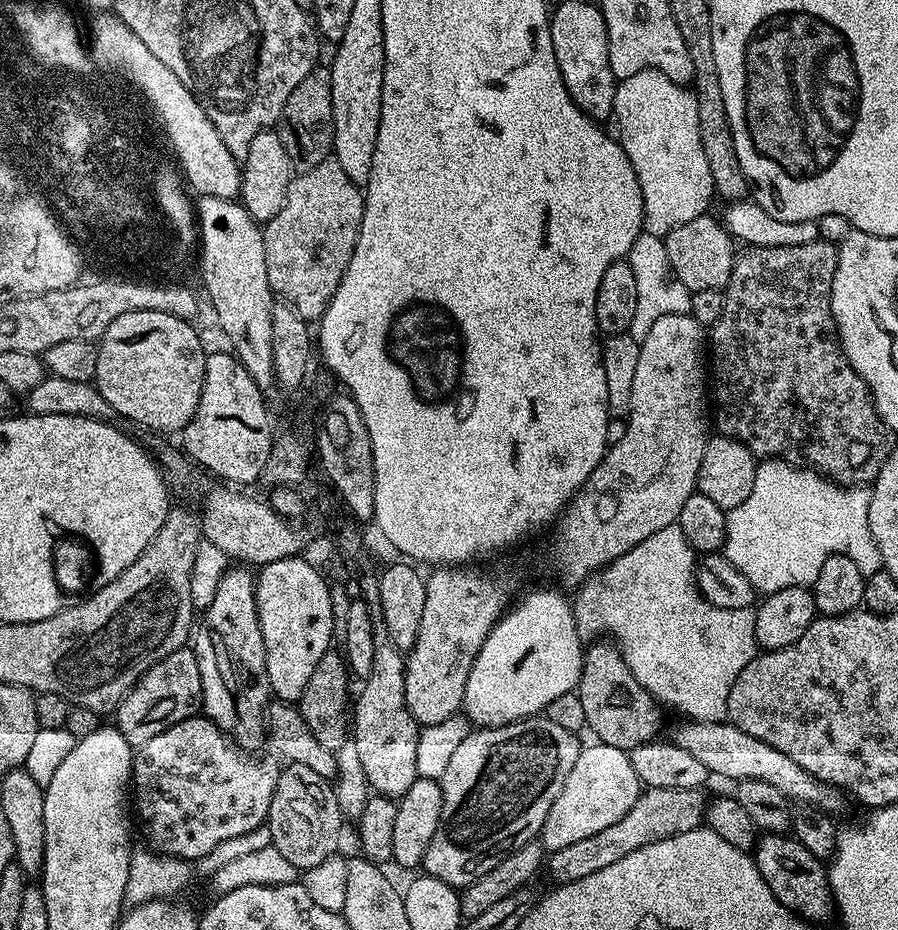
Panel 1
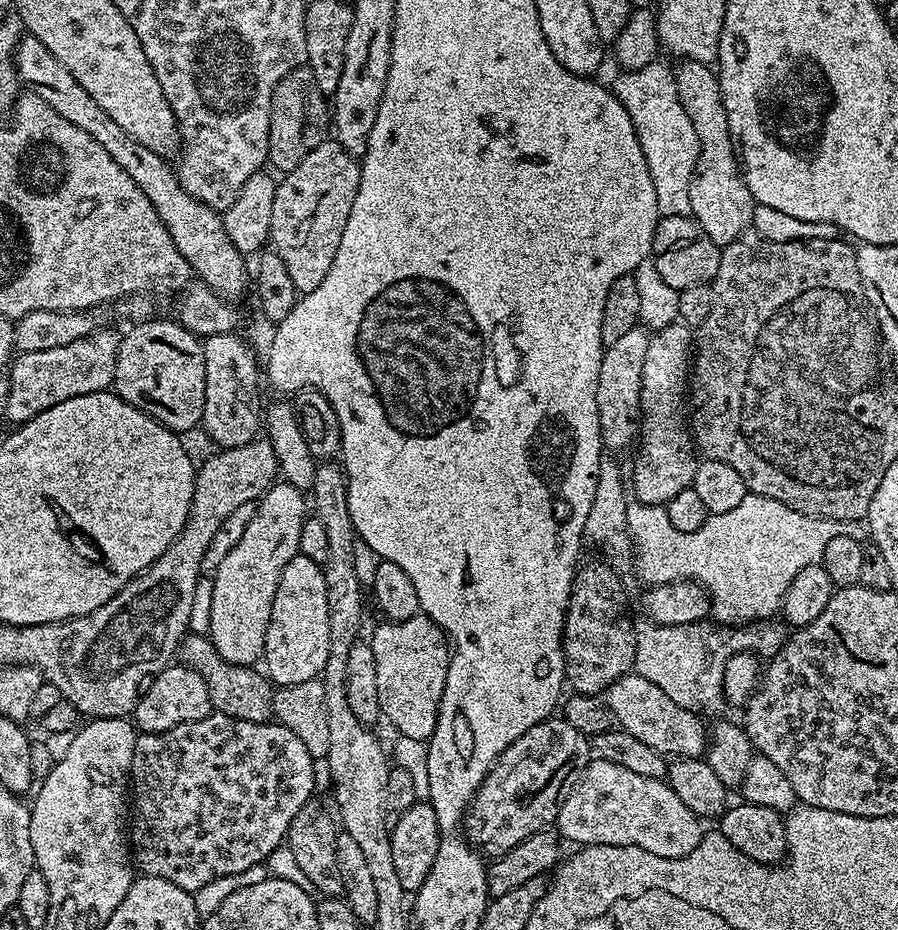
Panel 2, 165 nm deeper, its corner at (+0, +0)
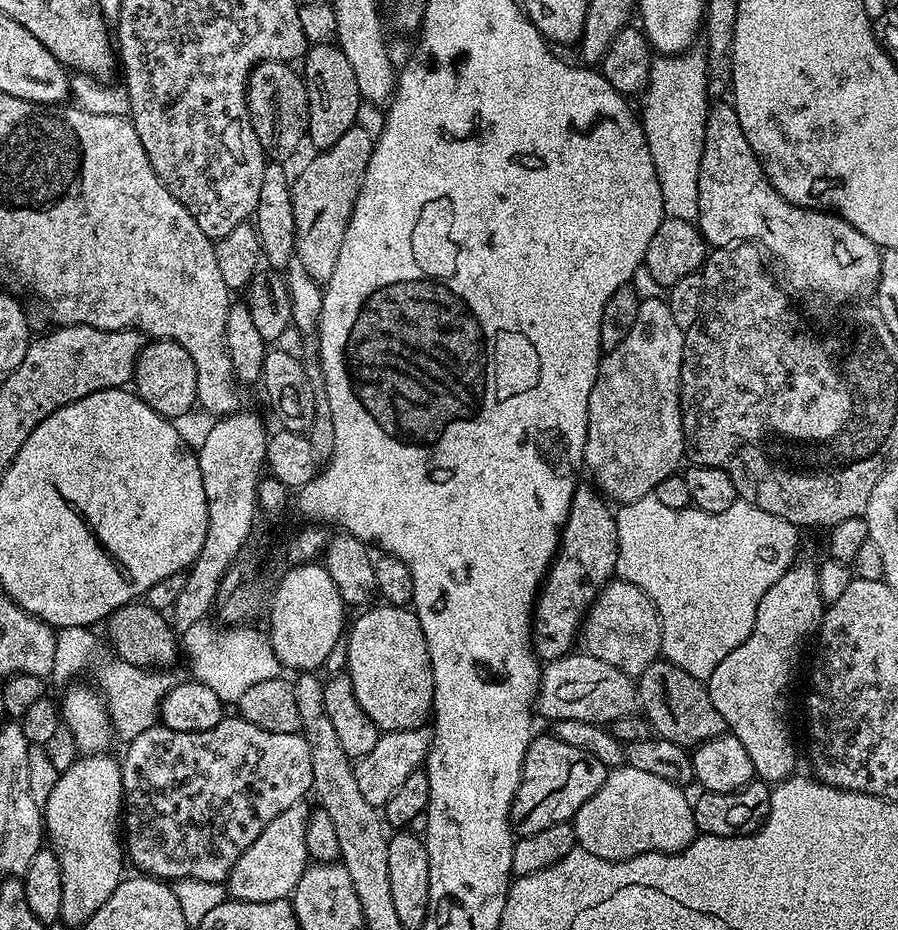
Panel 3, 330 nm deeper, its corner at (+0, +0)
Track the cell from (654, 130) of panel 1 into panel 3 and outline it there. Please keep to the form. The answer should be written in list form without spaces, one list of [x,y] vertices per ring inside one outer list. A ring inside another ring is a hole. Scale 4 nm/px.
[[[689,50],[675,56],[657,55],[652,61],[648,85],[644,88],[638,115],[646,134],[646,146],[650,146],[650,158],[654,158],[654,170],[658,174],[658,187],[662,190],[664,215],[670,220],[698,221],[698,170],[702,166],[702,146],[706,138],[706,118],[710,107],[708,91],[708,58],[703,51]]]

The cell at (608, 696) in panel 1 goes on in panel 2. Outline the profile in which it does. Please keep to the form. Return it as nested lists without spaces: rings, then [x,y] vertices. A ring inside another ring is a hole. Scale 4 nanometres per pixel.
[[[600,560],[581,563],[564,619],[564,674],[571,691],[600,696],[615,680],[629,675],[636,663],[636,629],[628,617],[628,596],[619,574]]]

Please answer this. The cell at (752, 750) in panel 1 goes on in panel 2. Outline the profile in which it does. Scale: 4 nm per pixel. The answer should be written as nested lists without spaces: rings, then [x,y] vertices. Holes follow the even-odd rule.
[[[635,674],[615,680],[606,693],[606,703],[612,712],[613,721],[623,731],[634,734],[646,742],[653,750],[658,750],[666,758],[703,757],[710,743],[710,732],[697,713],[686,710],[669,698],[654,682],[646,682],[646,678]]]

